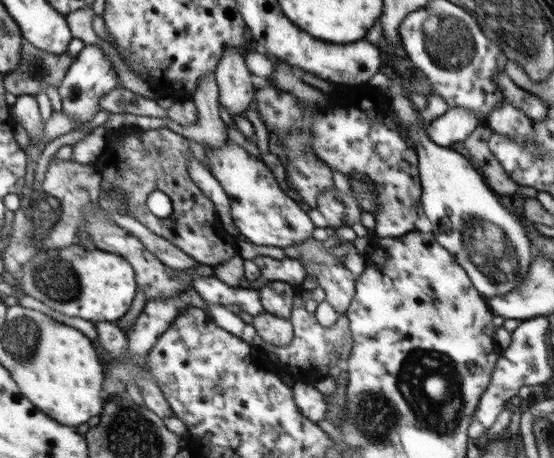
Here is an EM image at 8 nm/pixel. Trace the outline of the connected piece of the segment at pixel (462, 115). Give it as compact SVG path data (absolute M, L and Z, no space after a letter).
M450 107L444 115L433 119L425 130L434 144L451 148L456 142L464 142L480 125L479 115L471 109Z

